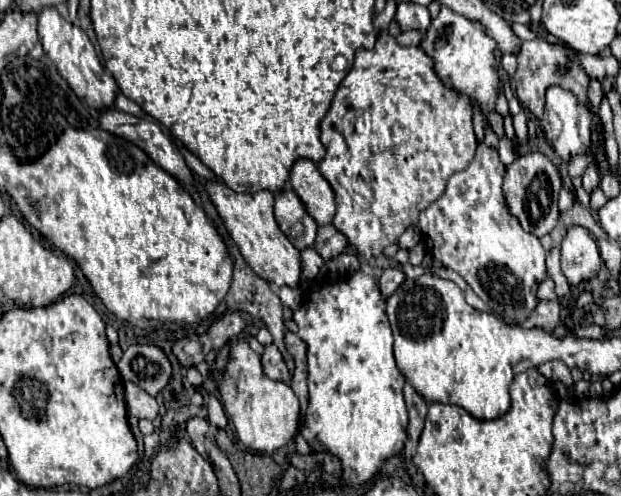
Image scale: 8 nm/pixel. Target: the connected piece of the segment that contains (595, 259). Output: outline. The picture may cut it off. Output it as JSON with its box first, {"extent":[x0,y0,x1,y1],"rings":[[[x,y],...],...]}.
{"extent":[562,226,602,286],"rings":[[[574,226],[562,242],[562,274],[570,286],[578,286],[598,276],[602,266],[596,240],[586,228]]]}

